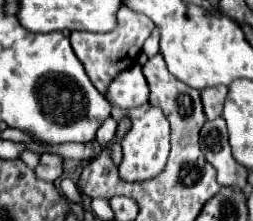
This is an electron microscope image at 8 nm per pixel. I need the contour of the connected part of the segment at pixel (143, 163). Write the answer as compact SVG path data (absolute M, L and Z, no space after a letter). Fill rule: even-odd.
M143 105L143 107L135 107L131 111L123 111L113 107L111 111L113 119L123 119L129 117L133 121L129 133L125 135L123 143L121 143L123 158L119 163L119 177L123 181L129 183L137 183L137 181L147 181L153 179L153 175L159 175L167 163L167 155L169 155L169 123L167 117L163 115L163 111L159 111L159 107L153 105Z

